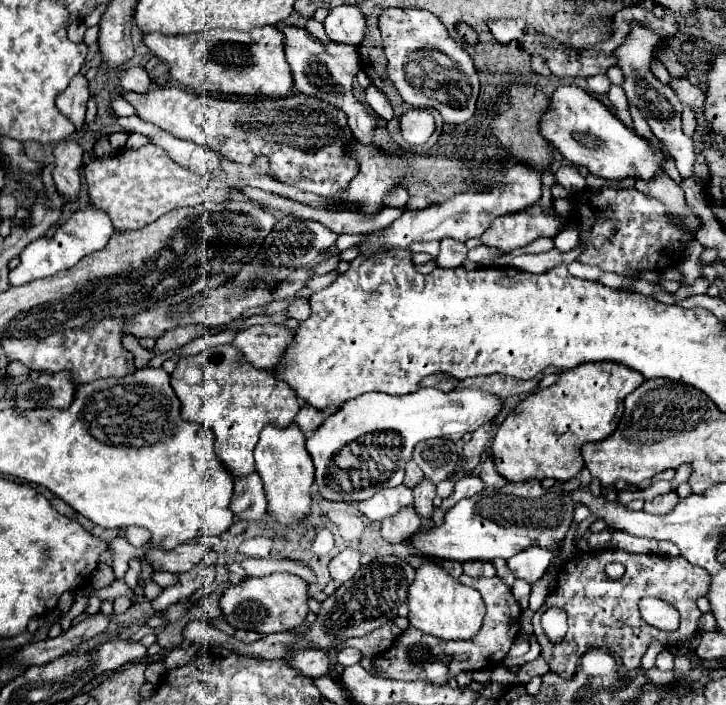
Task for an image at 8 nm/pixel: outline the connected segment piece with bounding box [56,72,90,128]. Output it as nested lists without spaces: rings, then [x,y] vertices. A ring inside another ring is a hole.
[[[78,72],[68,88],[62,92],[62,96],[56,96],[56,106],[62,114],[66,114],[74,126],[82,126],[84,124],[84,114],[86,114],[86,102],[90,98],[90,90],[88,90],[88,80],[82,72]]]

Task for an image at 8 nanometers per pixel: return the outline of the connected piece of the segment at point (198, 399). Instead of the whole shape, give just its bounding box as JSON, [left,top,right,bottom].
[170,344,300,478]

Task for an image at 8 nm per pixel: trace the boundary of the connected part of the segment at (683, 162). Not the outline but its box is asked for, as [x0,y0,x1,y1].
[616,24,694,178]

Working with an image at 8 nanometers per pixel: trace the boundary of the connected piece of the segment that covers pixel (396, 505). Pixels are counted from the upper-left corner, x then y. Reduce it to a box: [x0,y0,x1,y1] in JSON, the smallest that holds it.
[352,484,414,520]

